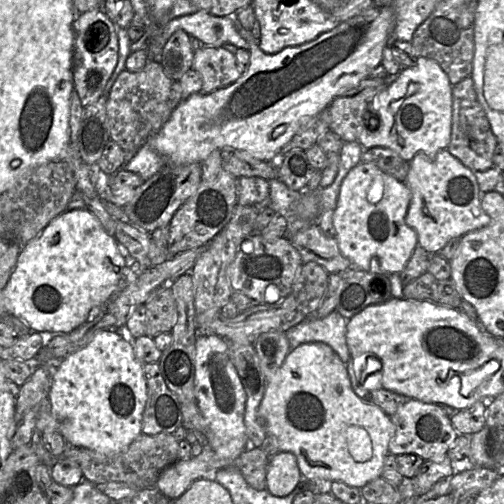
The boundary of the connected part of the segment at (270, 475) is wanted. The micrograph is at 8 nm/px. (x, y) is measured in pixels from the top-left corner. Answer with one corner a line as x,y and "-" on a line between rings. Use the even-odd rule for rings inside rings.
279,452
270,458
266,475
266,490
274,496
286,497
303,483
297,458
290,452

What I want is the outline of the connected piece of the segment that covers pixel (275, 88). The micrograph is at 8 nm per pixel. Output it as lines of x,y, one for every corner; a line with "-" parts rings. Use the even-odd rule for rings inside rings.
372,7
366,9
359,15
341,22
333,30
321,34
310,42
298,46
286,47
276,54
266,54
259,48
258,45
255,43
251,44
249,50
250,65
247,71
243,73
236,82
209,94
197,93
191,95
187,99
183,99
173,110
169,119
164,123
162,128
155,135
151,136
150,140
152,140
152,144
157,152
166,158
167,163
172,165
202,163
212,151
217,149
222,150
224,148
244,150
250,153
253,157
262,161
272,160
298,131
300,131
303,127
305,127
307,123
309,123
312,119
316,118
321,112
323,112
332,103
333,100
338,97
350,94
359,86
363,80
369,78
372,70
381,64
386,48
390,47
394,26
395,13
391,7

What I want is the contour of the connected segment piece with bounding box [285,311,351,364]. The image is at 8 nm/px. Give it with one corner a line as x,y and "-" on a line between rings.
337,311
323,318
310,316
288,329
285,334
291,349
303,343
323,342
347,364
351,357
346,343
347,320

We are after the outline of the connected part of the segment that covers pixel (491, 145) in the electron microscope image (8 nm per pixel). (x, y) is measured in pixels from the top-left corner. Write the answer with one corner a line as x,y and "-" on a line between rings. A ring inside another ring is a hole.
468,76
453,86
452,134
447,149
474,172
485,171
494,166
493,156
498,145
499,141
478,101
473,78

